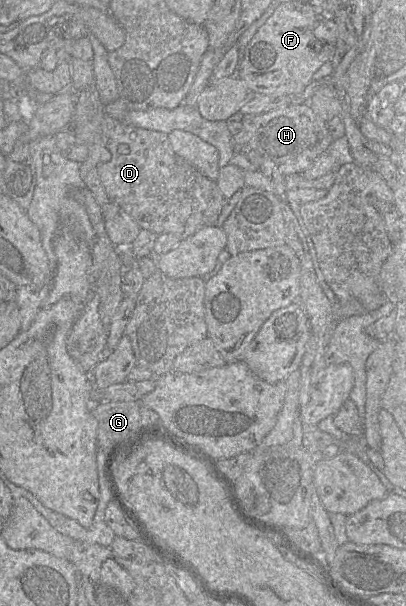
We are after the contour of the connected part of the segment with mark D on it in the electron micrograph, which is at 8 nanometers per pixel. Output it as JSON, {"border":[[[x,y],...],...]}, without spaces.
{"border":[[[105,114],[102,120],[102,140],[111,158],[105,163],[98,164],[97,173],[100,181],[110,201],[129,214],[141,229],[157,235],[171,233],[185,239],[204,227],[216,224],[226,199],[216,181],[202,175],[174,153],[168,134],[135,127]]]}

